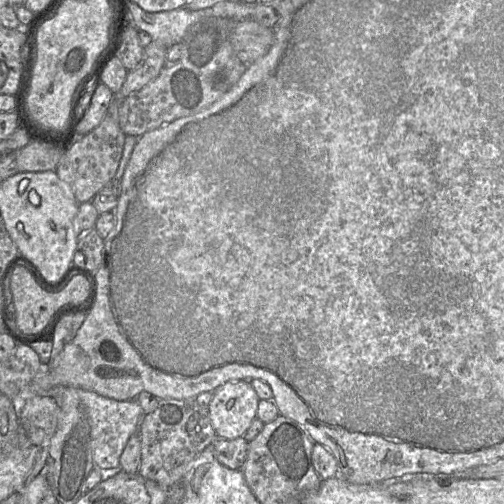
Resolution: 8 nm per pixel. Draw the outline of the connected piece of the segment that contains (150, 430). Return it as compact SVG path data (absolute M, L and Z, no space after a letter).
M195 398L159 399L154 411L144 414L139 427L141 446L141 463L138 473L147 480L157 483L161 488L170 491L177 487L188 464L217 435L212 426L208 408L203 408Z

